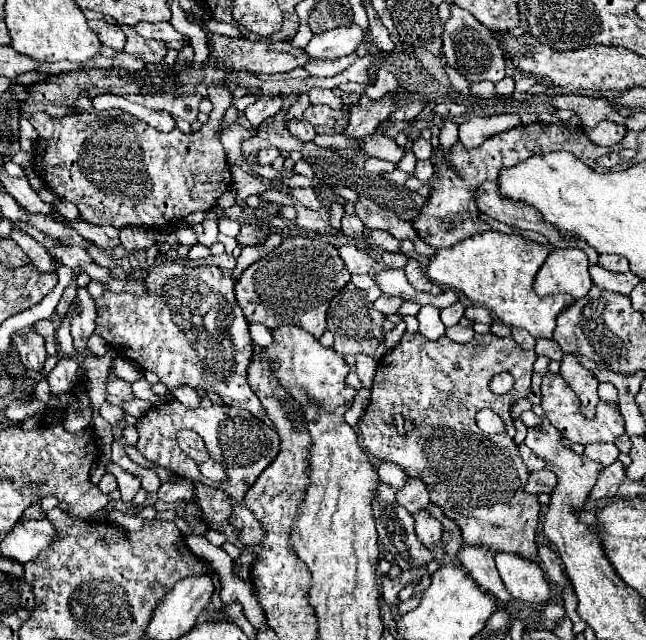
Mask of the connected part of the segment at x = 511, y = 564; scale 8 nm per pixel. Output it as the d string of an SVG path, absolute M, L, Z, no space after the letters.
M505 553L495 555L495 561L505 587L517 601L533 605L545 605L549 601L549 585L537 563Z

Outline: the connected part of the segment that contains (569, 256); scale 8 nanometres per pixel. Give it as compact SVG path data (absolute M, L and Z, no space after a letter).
M551 249L547 261L537 273L535 293L541 297L567 293L581 299L589 293L593 281L589 275L587 255L581 249Z

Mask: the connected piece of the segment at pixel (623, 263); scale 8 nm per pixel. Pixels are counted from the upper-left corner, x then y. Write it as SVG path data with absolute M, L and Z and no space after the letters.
M599 255L599 265L605 267L607 271L615 271L615 273L629 271L627 259L621 255Z

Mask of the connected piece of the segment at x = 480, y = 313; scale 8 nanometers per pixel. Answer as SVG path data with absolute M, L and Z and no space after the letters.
M467 307L465 309L465 317L471 319L471 321L481 321L485 325L493 323L493 317L489 315L489 311L485 307Z

